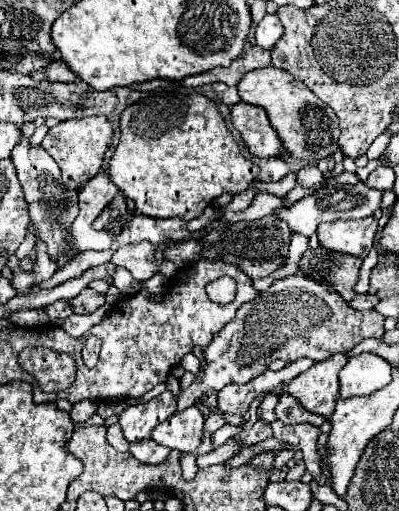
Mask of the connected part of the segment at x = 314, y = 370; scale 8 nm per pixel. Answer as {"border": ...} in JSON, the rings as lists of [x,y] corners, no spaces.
{"border":[[[343,353],[333,355],[331,359],[325,359],[325,361],[317,361],[303,375],[297,375],[291,381],[287,391],[295,395],[295,399],[307,411],[329,417],[339,397],[337,373],[343,369],[345,363],[347,363],[347,357]]]}

